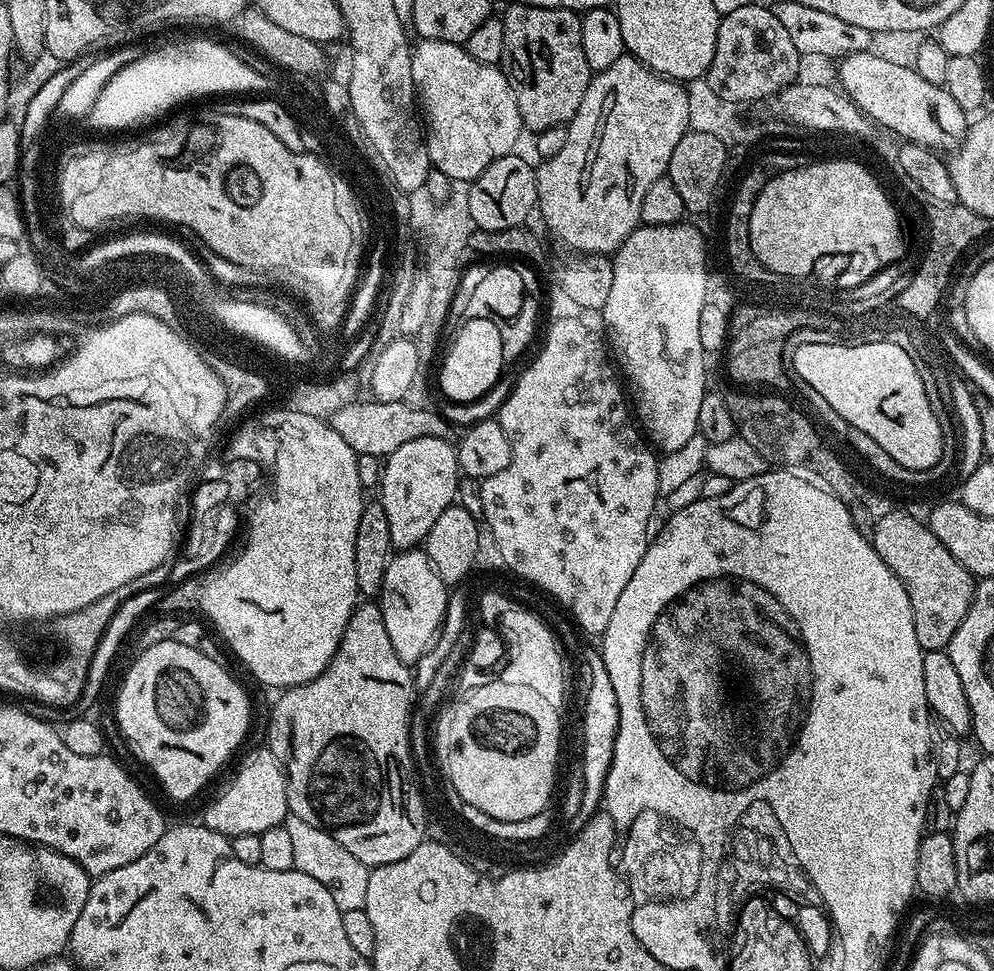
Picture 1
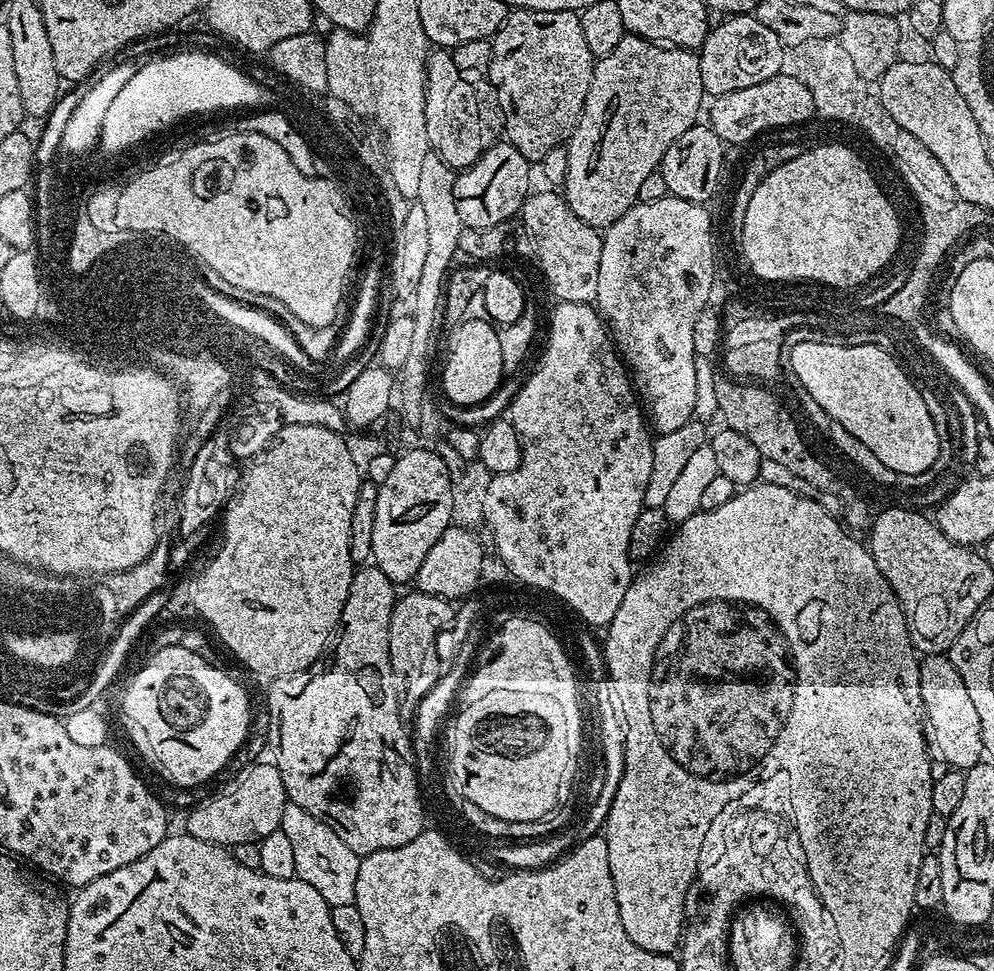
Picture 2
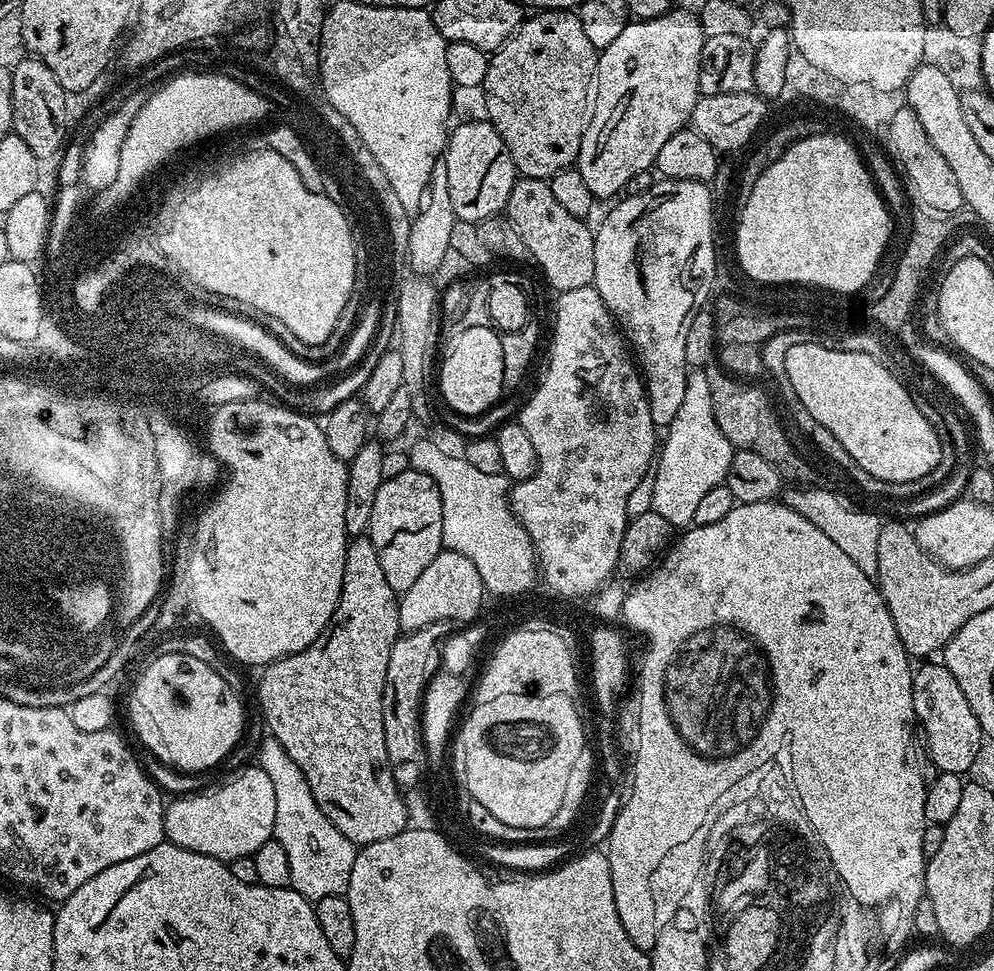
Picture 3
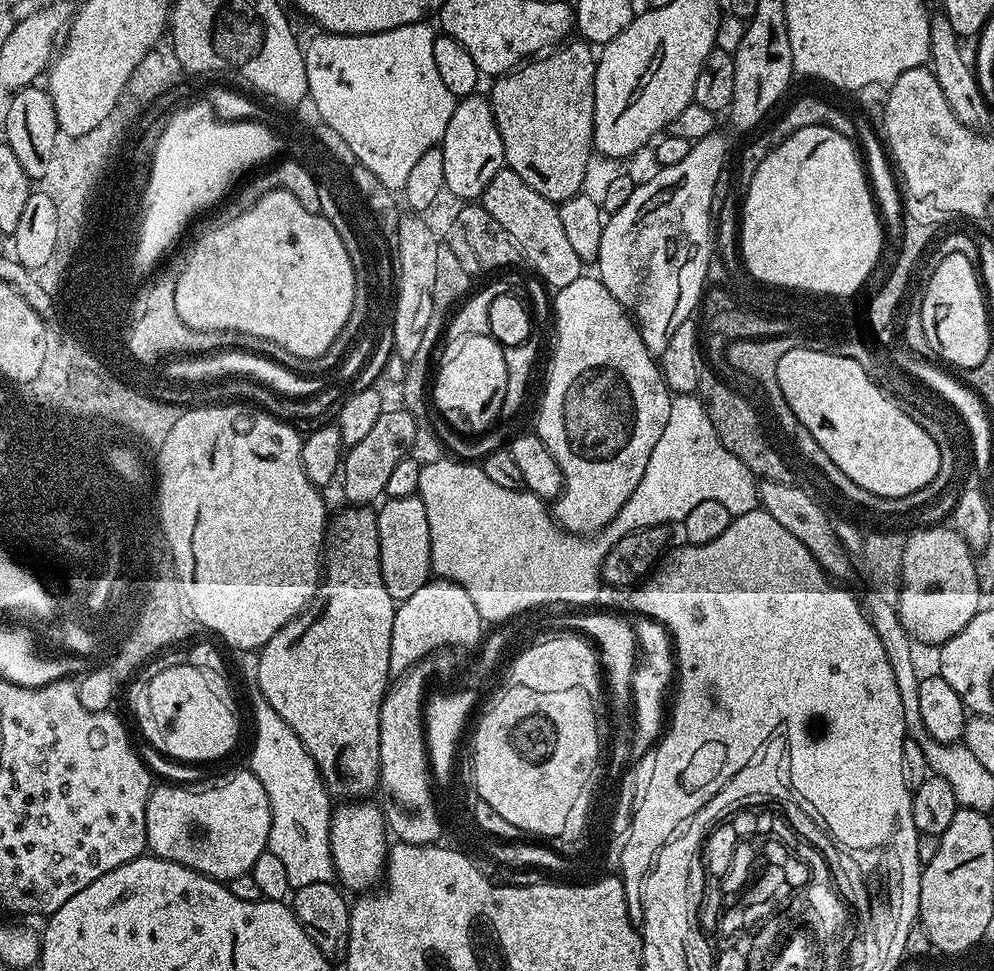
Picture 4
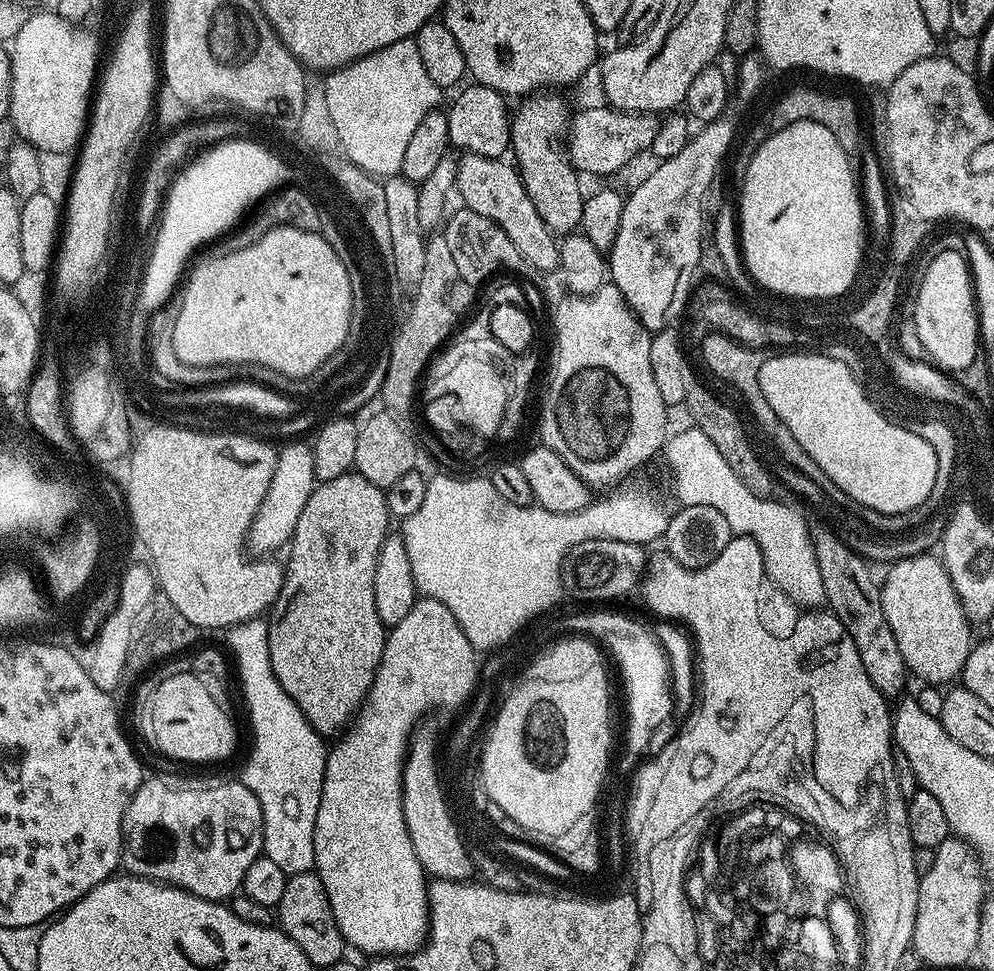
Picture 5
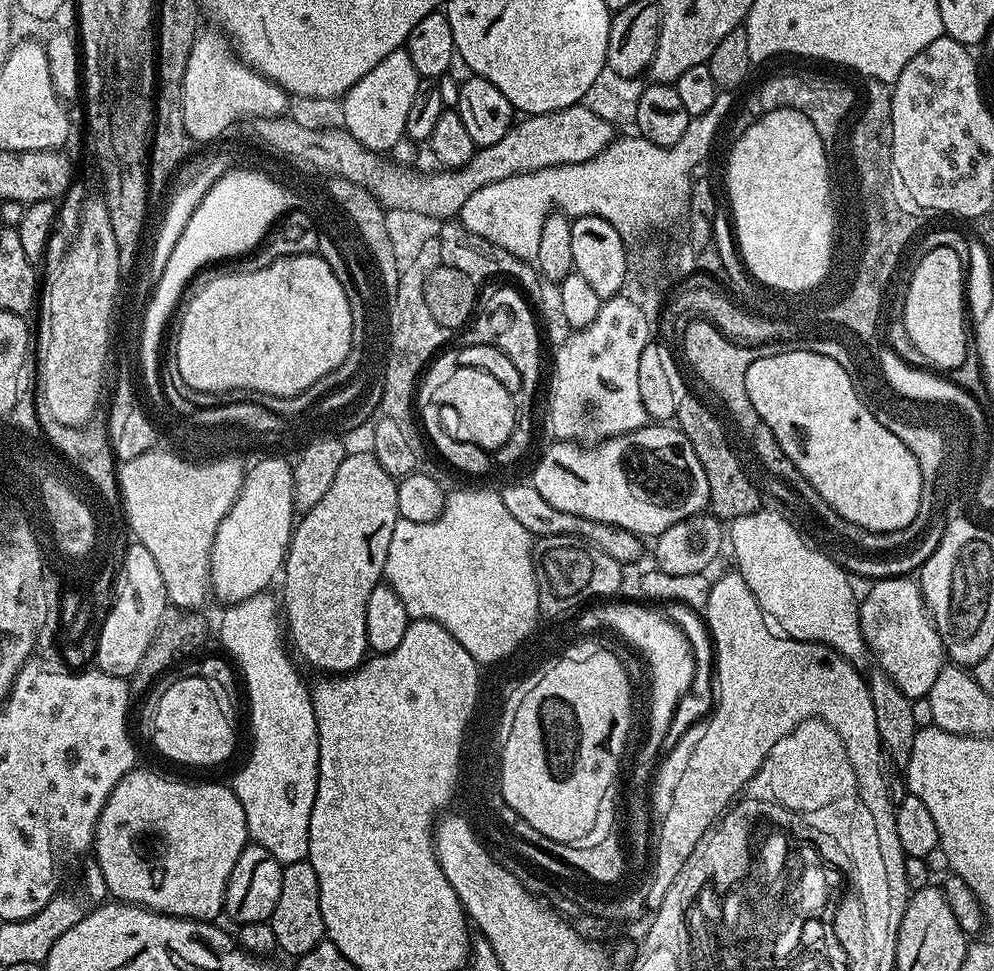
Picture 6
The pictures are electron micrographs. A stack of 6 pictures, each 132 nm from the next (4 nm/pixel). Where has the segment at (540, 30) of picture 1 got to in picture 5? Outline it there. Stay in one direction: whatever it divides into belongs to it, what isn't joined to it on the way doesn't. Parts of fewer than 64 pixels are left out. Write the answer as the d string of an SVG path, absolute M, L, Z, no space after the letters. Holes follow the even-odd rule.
M556 90L529 95L519 101L520 109L517 112L515 109L510 120L510 152L516 155L514 167L539 217L556 238L563 238L579 229L586 195L585 189L580 189L581 177L568 160L566 133L570 111L560 95Z

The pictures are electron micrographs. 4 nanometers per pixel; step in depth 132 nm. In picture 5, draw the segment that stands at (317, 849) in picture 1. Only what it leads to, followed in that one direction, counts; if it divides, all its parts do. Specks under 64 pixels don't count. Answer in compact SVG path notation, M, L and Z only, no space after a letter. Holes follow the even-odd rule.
M244 668L244 675L238 678L238 684L244 687L248 716L252 719L252 753L244 764L242 782L262 806L263 855L268 856L270 862L274 862L290 877L313 871L314 868L314 822L318 818L318 802L322 798L328 748L325 737L316 733L306 714L298 710L294 698L290 698L290 694L278 686L278 678L268 676L268 669Z

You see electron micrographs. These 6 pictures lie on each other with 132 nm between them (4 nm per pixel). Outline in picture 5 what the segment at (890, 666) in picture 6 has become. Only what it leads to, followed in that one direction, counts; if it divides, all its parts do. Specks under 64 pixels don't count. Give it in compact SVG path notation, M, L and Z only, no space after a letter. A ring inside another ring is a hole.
M921 554L897 559L880 584L880 601L894 630L894 642L902 650L905 669L928 686L948 686L964 671L966 658L974 647L973 625L962 610L939 555Z

